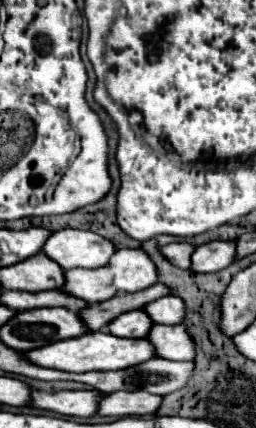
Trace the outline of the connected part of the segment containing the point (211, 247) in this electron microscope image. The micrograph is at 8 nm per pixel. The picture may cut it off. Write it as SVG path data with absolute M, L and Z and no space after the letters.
M214 240L194 250L192 270L194 272L218 272L236 260L234 240Z

